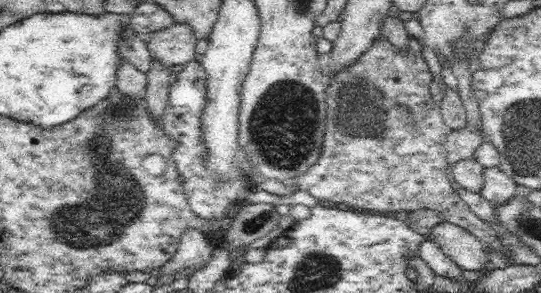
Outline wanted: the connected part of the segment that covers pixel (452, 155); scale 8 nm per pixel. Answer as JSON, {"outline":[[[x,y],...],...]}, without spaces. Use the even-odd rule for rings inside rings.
{"outline":[[[470,126],[459,130],[451,129],[446,140],[447,163],[453,166],[461,160],[473,158],[475,150],[484,140],[483,132],[470,130]]]}

